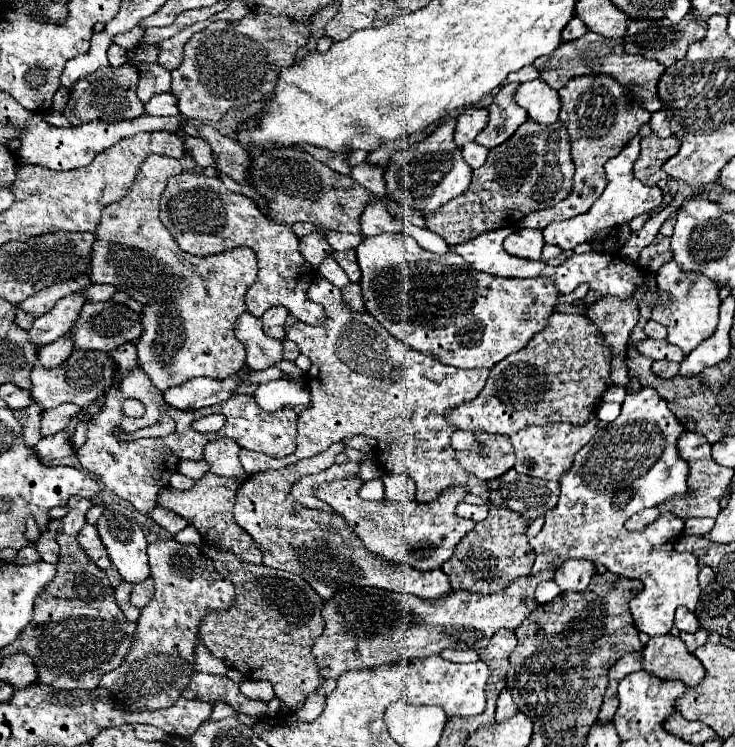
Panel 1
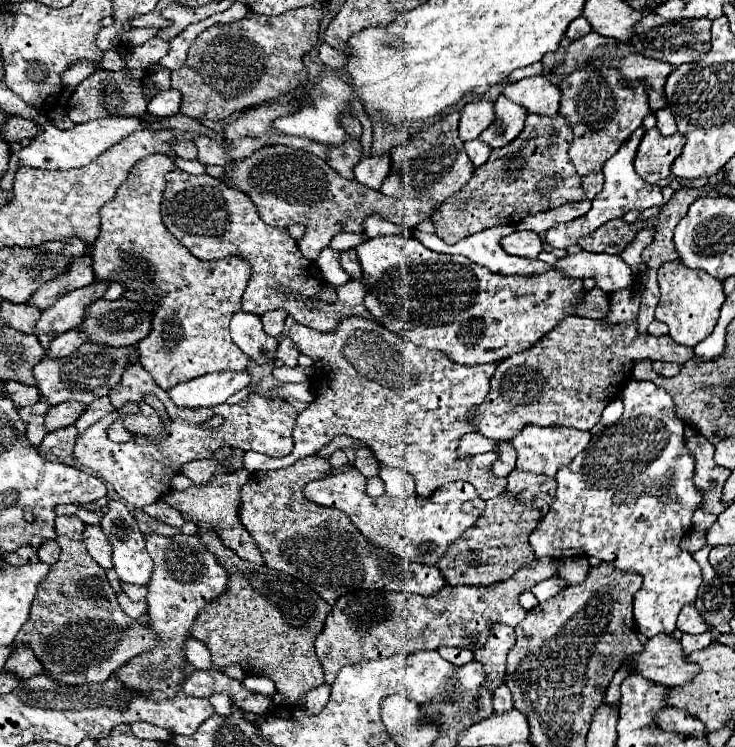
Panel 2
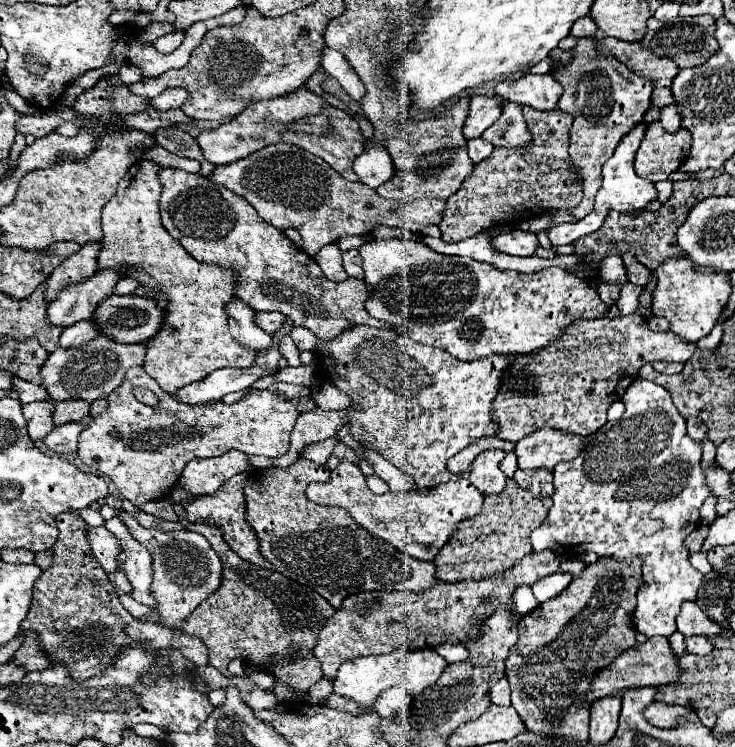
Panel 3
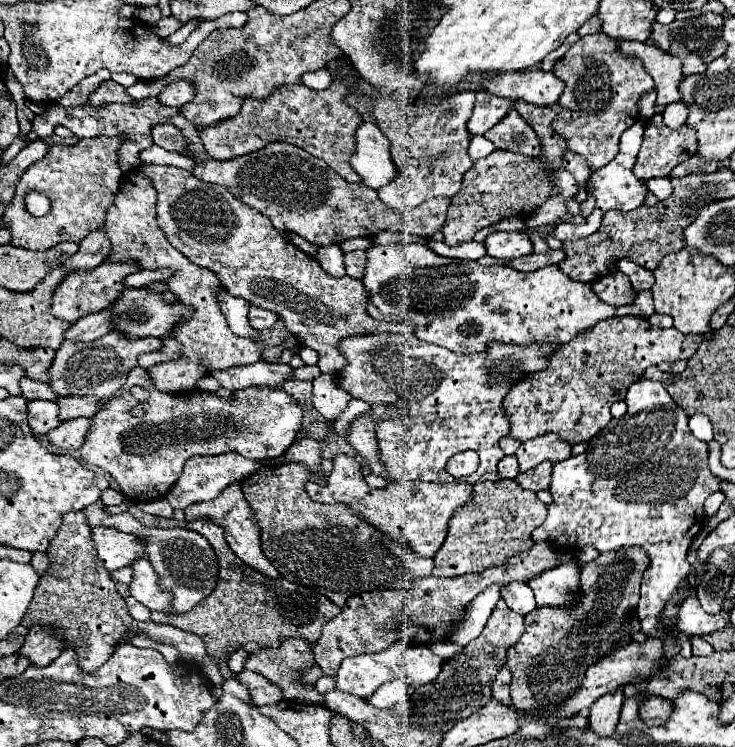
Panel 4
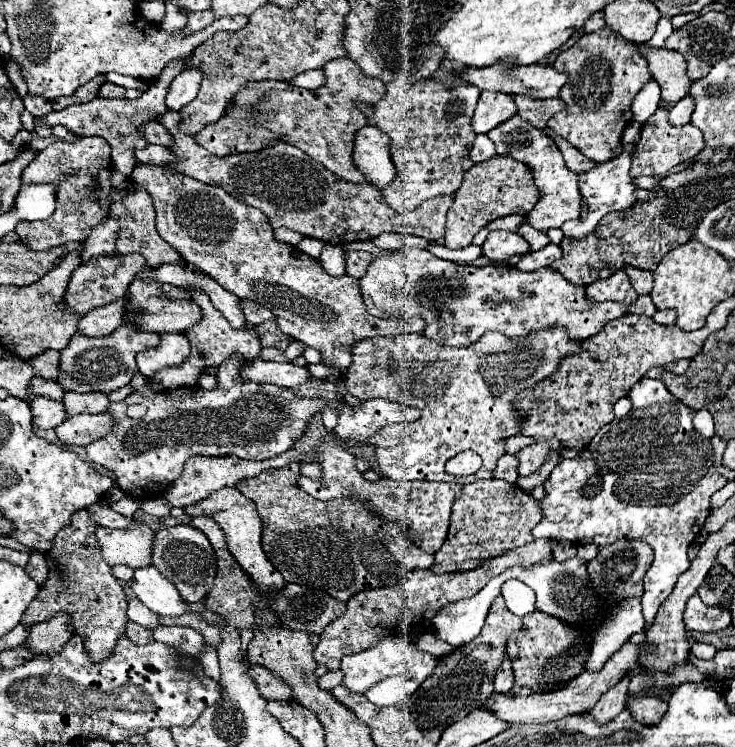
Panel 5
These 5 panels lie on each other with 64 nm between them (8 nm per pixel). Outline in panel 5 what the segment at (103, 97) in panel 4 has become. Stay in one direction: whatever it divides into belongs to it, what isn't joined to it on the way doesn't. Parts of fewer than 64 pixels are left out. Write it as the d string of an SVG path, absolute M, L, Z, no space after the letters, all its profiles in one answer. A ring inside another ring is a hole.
M110 82L100 86L100 96L104 96L104 98L124 98L124 92L126 92L124 88L120 88L116 84L110 84Z

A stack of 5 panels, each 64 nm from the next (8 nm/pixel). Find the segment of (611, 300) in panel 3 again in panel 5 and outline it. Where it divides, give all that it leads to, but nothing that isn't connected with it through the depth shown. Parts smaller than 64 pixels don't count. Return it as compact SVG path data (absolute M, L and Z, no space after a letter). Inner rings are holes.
M620 270L620 272L616 272L614 276L610 276L606 280L598 280L594 284L586 286L586 298L590 302L616 300L616 302L624 302L624 304L634 304L638 294L632 288L626 272Z

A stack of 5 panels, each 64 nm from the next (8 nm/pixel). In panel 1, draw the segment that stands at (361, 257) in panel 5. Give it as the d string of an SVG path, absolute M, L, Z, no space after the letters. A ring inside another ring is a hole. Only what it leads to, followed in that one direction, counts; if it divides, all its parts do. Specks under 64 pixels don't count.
M346 250L346 252L332 252L334 260L340 264L340 268L348 274L348 278L352 282L360 282L360 268L356 262L356 252L354 250Z

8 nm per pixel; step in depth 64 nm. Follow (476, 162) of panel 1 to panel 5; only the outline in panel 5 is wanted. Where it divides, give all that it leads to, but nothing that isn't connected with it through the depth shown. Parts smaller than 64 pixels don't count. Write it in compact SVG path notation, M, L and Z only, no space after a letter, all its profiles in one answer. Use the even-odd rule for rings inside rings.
M478 134L476 140L474 140L474 146L470 150L470 158L474 162L486 162L492 156L496 156L496 148L494 148L492 140L486 134Z

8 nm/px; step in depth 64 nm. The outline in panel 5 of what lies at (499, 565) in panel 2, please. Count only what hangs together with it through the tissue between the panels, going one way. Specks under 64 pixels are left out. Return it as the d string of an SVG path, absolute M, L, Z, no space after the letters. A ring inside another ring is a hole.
M496 478L464 484L460 498L456 498L452 506L448 538L436 552L436 560L430 570L434 574L472 570L488 558L494 558L510 548L524 546L534 540L532 528L540 522L540 518L542 512L538 502L516 484L508 484Z

